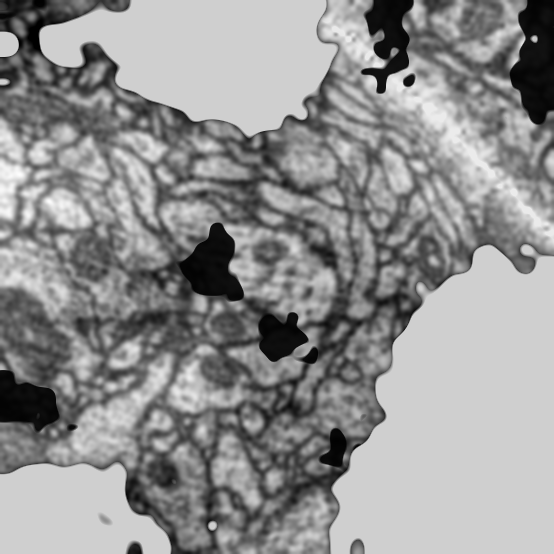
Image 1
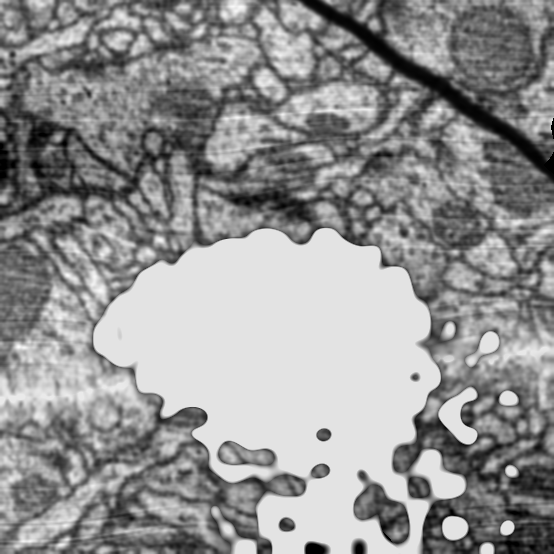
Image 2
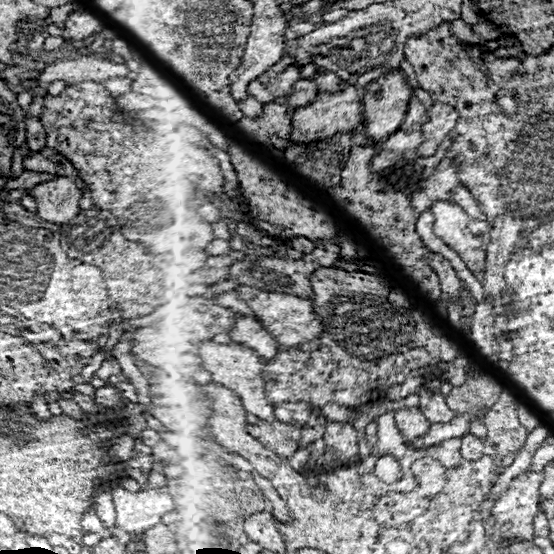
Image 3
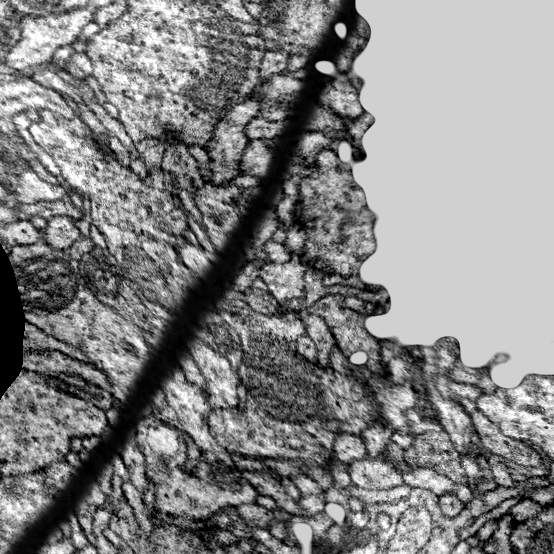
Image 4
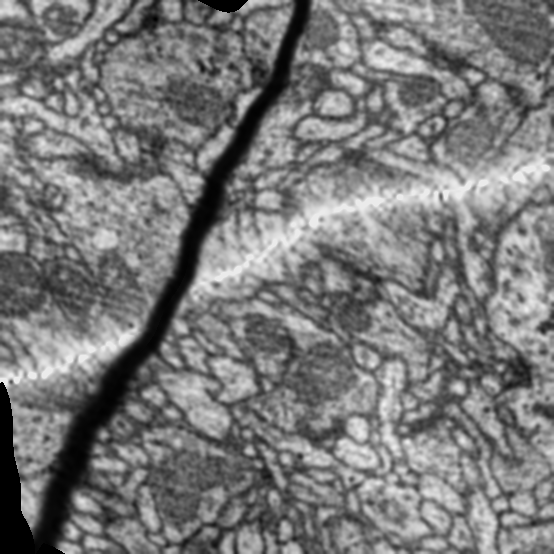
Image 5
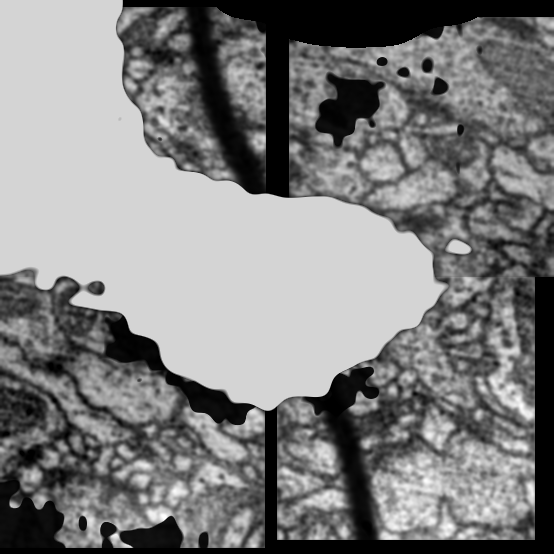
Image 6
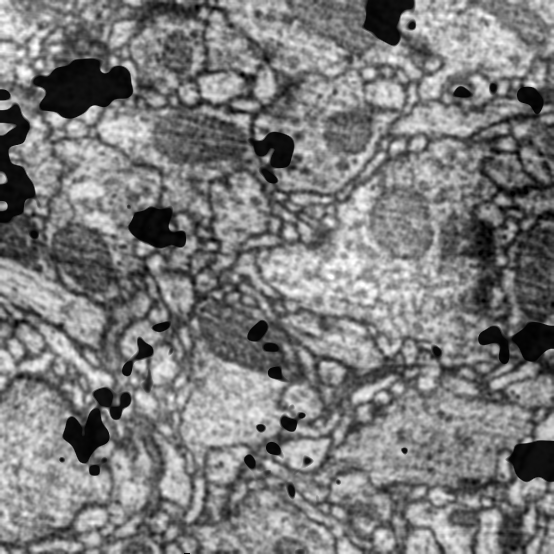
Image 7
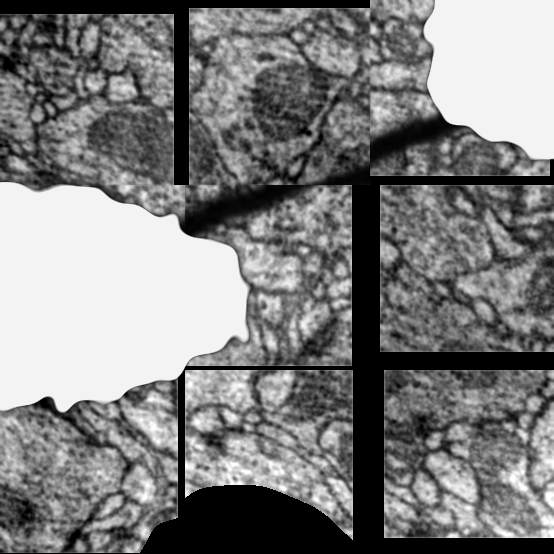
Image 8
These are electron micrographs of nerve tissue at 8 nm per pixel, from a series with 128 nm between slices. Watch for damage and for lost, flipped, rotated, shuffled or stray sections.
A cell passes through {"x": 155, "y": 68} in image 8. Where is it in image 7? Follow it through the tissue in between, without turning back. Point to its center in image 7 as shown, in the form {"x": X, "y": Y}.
{"x": 228, "y": 49}

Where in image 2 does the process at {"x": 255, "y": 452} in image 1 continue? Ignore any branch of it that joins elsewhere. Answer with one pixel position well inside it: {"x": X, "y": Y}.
{"x": 246, "y": 29}

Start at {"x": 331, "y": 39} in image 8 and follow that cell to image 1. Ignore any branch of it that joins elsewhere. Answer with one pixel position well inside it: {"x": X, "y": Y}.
{"x": 401, "y": 179}

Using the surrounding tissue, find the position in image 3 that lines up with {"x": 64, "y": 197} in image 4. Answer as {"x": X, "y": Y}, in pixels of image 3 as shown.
{"x": 51, "y": 167}

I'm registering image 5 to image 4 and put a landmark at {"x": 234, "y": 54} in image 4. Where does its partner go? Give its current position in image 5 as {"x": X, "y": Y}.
{"x": 229, "y": 63}

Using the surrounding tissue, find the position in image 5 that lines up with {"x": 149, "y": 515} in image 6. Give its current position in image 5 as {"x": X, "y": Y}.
{"x": 114, "y": 472}

